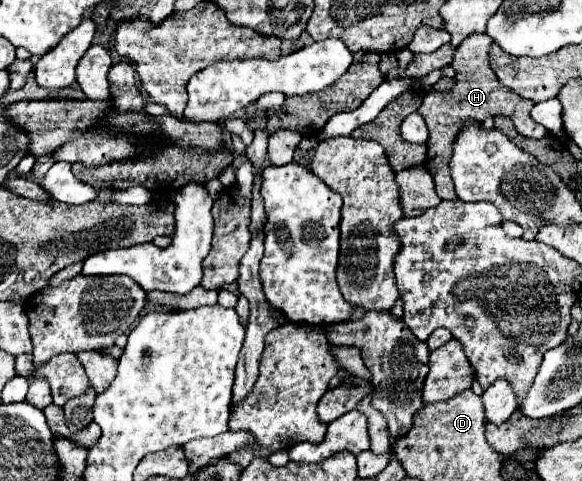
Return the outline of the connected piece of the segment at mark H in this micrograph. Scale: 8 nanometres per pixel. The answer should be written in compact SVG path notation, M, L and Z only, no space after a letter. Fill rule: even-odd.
M471 34L467 36L457 52L455 52L455 58L451 62L451 66L455 68L457 72L457 86L449 92L435 92L435 90L429 90L421 108L419 108L419 114L423 116L427 128L429 128L429 140L427 140L427 160L425 160L425 168L429 170L429 174L433 176L435 180L435 190L437 194L443 198L443 200L455 200L457 194L451 192L451 174L449 174L449 160L451 160L451 154L453 154L453 142L457 138L457 134L461 132L463 124L467 120L473 120L473 122L483 122L485 118L489 116L507 116L513 120L517 132L521 136L527 136L527 138L545 138L549 136L547 128L543 128L541 124L537 124L529 112L533 108L533 102L527 100L527 98L521 98L519 94L511 92L509 88L505 88L495 72L491 70L489 66L489 46L491 46L491 38L487 34Z

